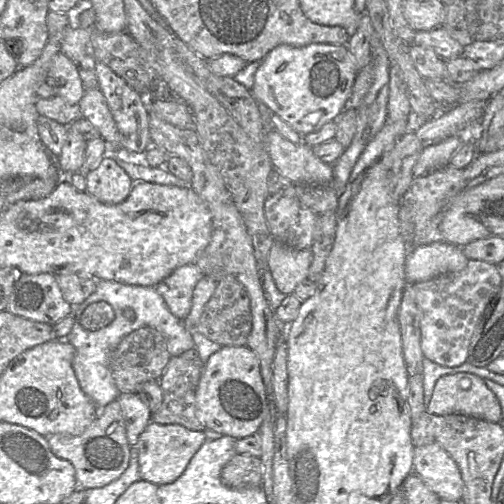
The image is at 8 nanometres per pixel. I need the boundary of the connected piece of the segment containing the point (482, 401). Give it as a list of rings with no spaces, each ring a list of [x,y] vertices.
[[[467,372],[447,374],[440,377],[434,386],[426,411],[435,415],[462,414],[493,423],[500,423],[502,410],[496,395],[487,387],[483,378]]]

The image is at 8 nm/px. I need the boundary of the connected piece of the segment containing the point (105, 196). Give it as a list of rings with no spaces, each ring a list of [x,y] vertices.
[[[111,153],[105,155],[95,168],[83,172],[86,176],[87,189],[85,191],[107,204],[123,202],[129,196],[135,183]]]

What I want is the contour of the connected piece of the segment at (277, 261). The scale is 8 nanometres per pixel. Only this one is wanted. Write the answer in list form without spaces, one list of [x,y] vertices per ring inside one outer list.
[[[275,241],[267,259],[267,269],[270,271],[277,289],[288,296],[293,294],[300,282],[307,279],[312,260],[311,249],[298,250]]]

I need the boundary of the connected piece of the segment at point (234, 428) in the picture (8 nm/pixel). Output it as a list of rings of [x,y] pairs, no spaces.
[[[223,346],[204,364],[196,389],[197,417],[212,431],[237,440],[257,434],[268,413],[260,362],[245,346]]]

